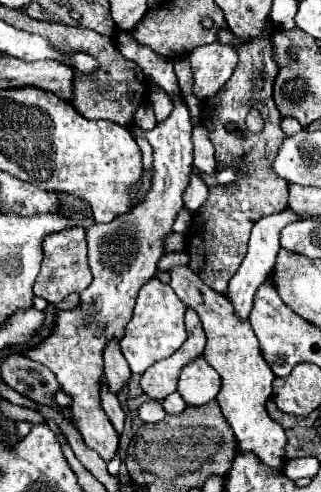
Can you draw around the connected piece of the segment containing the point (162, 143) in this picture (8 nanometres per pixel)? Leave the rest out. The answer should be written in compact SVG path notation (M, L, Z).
M122 30L116 38L118 50L124 58L136 62L146 78L158 86L162 86L172 98L174 110L172 114L158 122L156 128L144 130L140 126L132 126L130 132L138 138L144 136L146 142L154 150L154 176L152 188L142 202L138 202L130 212L116 216L108 224L92 224L86 230L88 242L88 264L92 270L92 284L80 294L80 304L72 310L56 310L52 332L34 348L22 350L22 354L34 362L44 364L50 372L54 372L60 390L72 398L70 412L72 424L82 434L88 448L96 450L106 462L116 454L118 434L112 428L106 412L100 406L100 386L104 378L104 348L110 340L122 340L126 332L126 324L132 318L136 294L140 286L156 274L156 262L164 256L166 238L172 234L172 224L178 212L184 208L182 194L188 188L188 178L192 172L192 124L188 106L180 94L180 86L176 82L172 60L156 54L152 48L142 46L134 40L134 36Z

